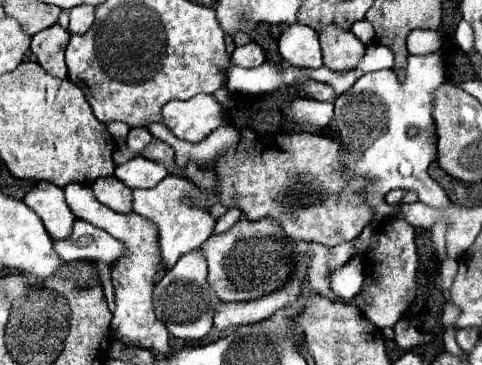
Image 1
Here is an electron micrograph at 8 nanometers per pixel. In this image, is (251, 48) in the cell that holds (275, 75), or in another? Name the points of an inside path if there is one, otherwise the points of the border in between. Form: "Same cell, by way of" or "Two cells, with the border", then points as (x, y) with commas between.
Two cells, with the border (231, 64), (235, 66), (240, 66), (241, 68), (258, 68), (259, 66), (261, 66), (261, 64), (264, 64), (264, 62), (267, 61)

